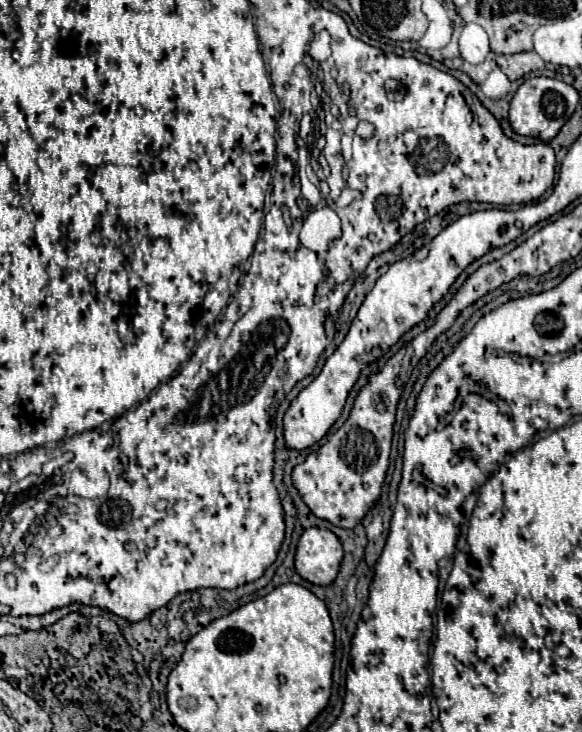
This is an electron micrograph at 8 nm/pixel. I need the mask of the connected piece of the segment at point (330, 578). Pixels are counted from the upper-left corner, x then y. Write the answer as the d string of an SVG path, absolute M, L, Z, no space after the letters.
M308 528L296 550L296 572L310 584L328 586L334 582L344 550L338 536L326 528Z

